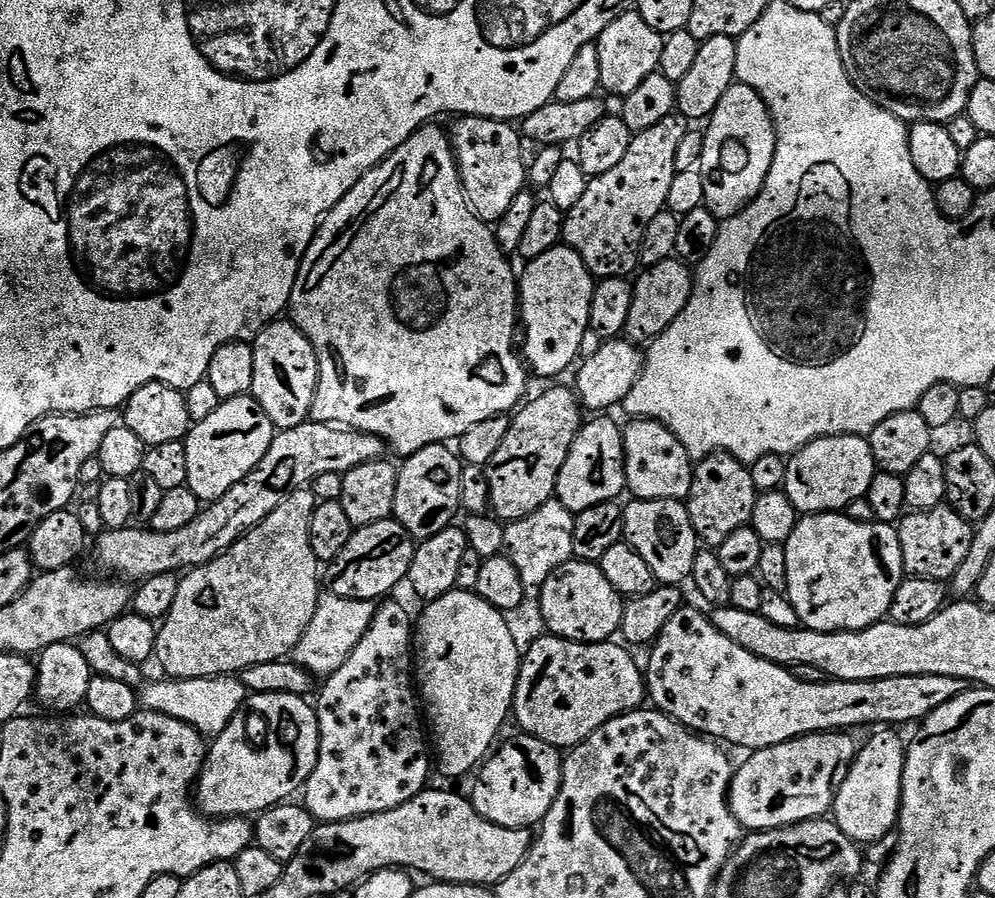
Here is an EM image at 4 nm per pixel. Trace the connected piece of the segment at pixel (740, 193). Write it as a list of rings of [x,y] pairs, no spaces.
[[[733,83],[732,88],[722,94],[722,102],[718,102],[718,106],[712,111],[704,132],[704,149],[698,165],[704,187],[704,207],[709,208],[718,218],[737,216],[744,211],[755,200],[760,193],[760,187],[766,182],[775,153],[776,126],[772,122],[768,105],[750,86]]]

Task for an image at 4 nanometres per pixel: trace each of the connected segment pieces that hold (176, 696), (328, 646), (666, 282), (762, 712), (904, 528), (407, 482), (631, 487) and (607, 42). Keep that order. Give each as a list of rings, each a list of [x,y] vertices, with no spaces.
[[[234,676],[186,680],[160,678],[160,681],[148,685],[144,692],[142,690],[142,702],[149,711],[165,713],[167,716],[185,721],[206,736],[219,735],[245,703],[247,696],[246,687]]]
[[[331,594],[321,595],[314,618],[310,626],[306,626],[306,634],[302,634],[296,647],[294,653],[296,663],[317,677],[331,676],[333,672],[339,670],[342,662],[346,662],[346,658],[350,658],[354,646],[358,646],[362,634],[366,634],[376,610],[377,605],[370,600],[347,600]]]
[[[669,258],[645,267],[635,277],[632,286],[630,314],[624,327],[627,339],[633,342],[651,342],[658,339],[668,329],[670,322],[674,322],[674,318],[678,318],[678,314],[686,310],[686,302],[690,302],[692,297],[693,283],[693,269],[679,258]]]
[[[685,606],[666,622],[660,631],[660,637],[651,645],[652,653],[646,664],[646,696],[651,707],[657,712],[665,712],[672,720],[697,734],[715,738],[725,745],[737,744],[747,750],[759,750],[778,746],[782,742],[790,742],[799,736],[809,736],[815,732],[835,732],[837,730],[853,730],[863,724],[872,726],[896,726],[892,724],[908,724],[911,720],[923,721],[938,706],[946,706],[958,694],[968,691],[967,680],[946,678],[942,674],[929,676],[895,676],[881,680],[849,680],[825,679],[823,684],[811,684],[794,678],[787,667],[772,664],[768,660],[750,654],[738,642],[726,638],[712,623],[707,615],[703,616],[696,608]]]
[[[951,506],[930,508],[925,512],[909,511],[899,521],[896,533],[902,546],[902,562],[905,573],[918,578],[951,581],[953,574],[962,566],[962,558],[970,554],[973,525]]]
[[[447,443],[431,444],[414,455],[407,457],[398,468],[398,490],[394,494],[394,510],[392,516],[410,533],[413,540],[428,540],[434,534],[453,527],[456,515],[461,515],[460,499],[462,498],[462,474],[464,464],[455,451],[452,452]]]
[[[632,418],[623,425],[627,491],[637,500],[687,501],[694,461],[686,446],[659,420]]]
[[[629,10],[614,18],[614,22],[602,30],[600,39],[595,41],[598,63],[602,69],[601,89],[617,98],[634,94],[639,84],[646,82],[646,78],[650,78],[650,74],[659,69],[663,45],[664,36],[656,32],[654,26],[647,24],[646,18],[642,18],[639,11]]]

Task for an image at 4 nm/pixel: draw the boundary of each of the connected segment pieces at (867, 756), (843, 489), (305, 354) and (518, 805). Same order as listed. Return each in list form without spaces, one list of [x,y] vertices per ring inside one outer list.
[[[876,730],[872,737],[857,751],[856,760],[848,765],[848,773],[842,786],[836,792],[831,815],[842,834],[856,841],[861,846],[876,844],[883,836],[893,835],[900,818],[900,799],[902,798],[902,778],[904,777],[905,741],[900,741],[892,730]]]
[[[823,436],[793,452],[782,491],[794,502],[797,513],[839,513],[855,499],[867,497],[878,465],[867,439],[862,436]]]
[[[277,318],[265,324],[251,341],[254,350],[254,386],[251,396],[266,410],[266,418],[277,430],[305,423],[312,415],[314,394],[318,390],[320,367],[318,354],[296,325],[288,318]]]
[[[523,734],[502,744],[479,765],[470,799],[482,818],[498,826],[531,829],[546,818],[560,793],[564,773],[561,749]]]

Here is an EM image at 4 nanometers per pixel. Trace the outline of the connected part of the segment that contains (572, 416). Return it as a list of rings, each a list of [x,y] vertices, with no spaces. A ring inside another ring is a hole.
[[[571,387],[548,388],[541,396],[530,400],[511,417],[506,438],[502,438],[502,446],[498,446],[494,458],[490,458],[486,466],[490,478],[491,511],[504,522],[525,519],[555,497],[562,462],[566,462],[566,454],[570,454],[570,446],[574,446],[574,438],[579,434],[582,423],[582,405]]]

